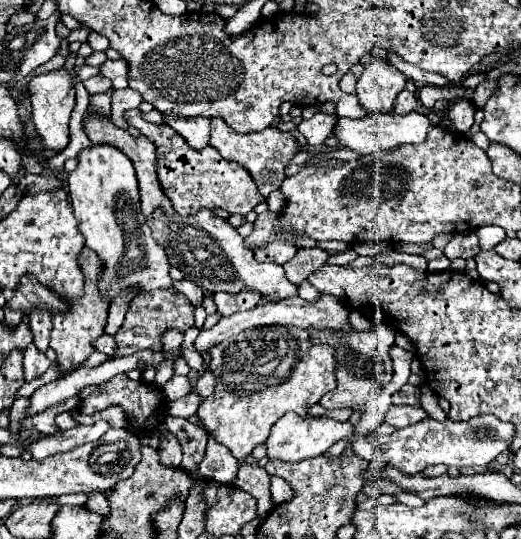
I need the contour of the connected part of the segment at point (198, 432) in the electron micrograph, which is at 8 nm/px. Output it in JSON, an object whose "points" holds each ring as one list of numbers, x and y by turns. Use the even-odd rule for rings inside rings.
{"points":[[176,416,166,418,166,428,178,438,178,442,182,446,184,460,182,460,180,468,190,472,192,476,198,476,198,470,196,470,198,466,196,464,200,464,200,460,204,456,208,434,204,432,204,428,200,428,196,424,190,424,188,420,176,418]]}

